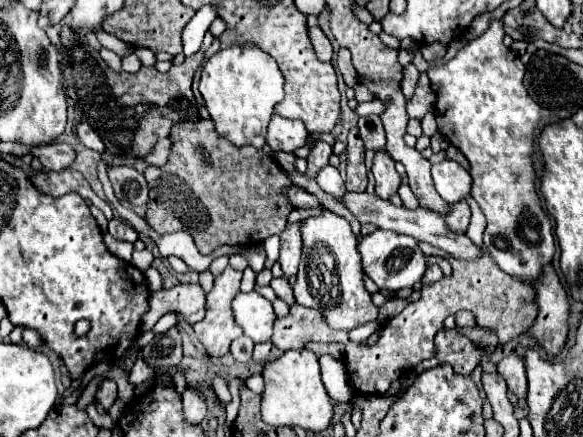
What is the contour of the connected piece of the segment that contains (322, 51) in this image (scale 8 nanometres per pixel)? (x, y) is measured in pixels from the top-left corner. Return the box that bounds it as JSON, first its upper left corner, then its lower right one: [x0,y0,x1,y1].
[310,28,332,62]

